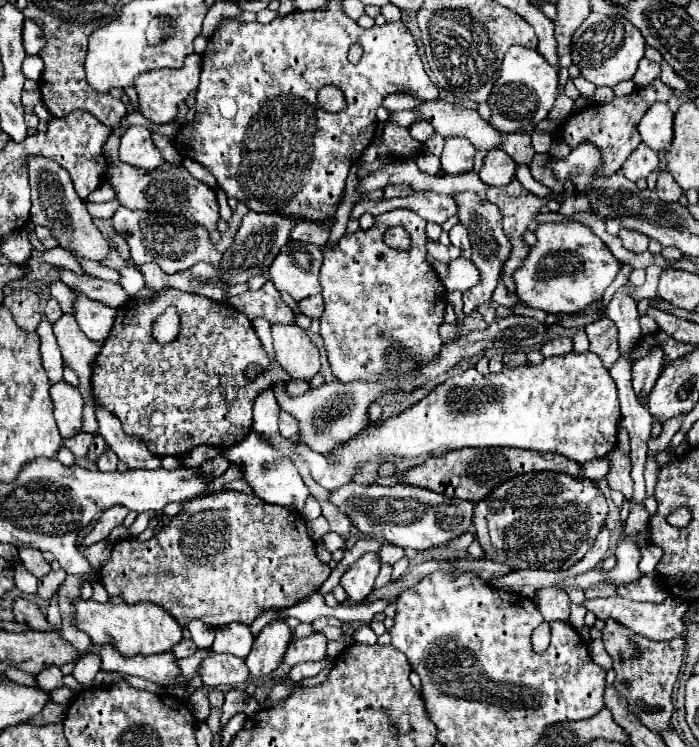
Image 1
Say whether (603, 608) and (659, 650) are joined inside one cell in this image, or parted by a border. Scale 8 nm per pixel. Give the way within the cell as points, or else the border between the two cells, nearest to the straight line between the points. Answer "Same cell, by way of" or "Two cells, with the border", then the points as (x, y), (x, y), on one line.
Two cells, with the border (606, 622), (609, 619), (617, 620), (617, 623), (621, 623), (621, 625), (630, 629), (633, 633), (653, 641), (671, 641), (671, 639), (685, 636)

